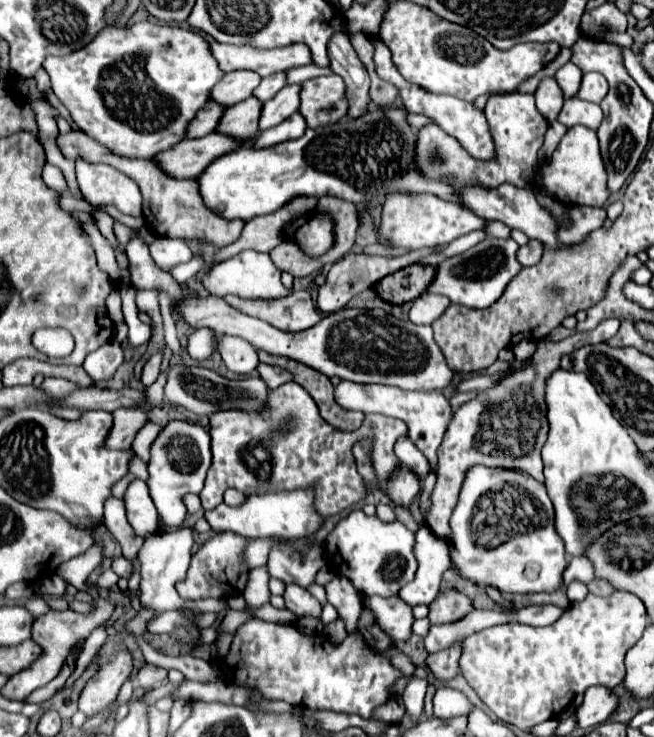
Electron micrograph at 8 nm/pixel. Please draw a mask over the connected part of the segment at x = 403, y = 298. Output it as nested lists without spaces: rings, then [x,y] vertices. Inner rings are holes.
[[[409,265],[379,279],[375,283],[375,291],[383,301],[391,305],[403,305],[425,293],[427,281],[431,281],[431,269],[433,267]]]

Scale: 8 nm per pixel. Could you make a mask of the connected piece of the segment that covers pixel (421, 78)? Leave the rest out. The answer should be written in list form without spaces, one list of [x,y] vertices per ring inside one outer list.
[[[387,1],[385,15],[379,27],[381,41],[393,53],[399,73],[429,93],[445,93],[463,101],[473,101],[479,95],[513,93],[529,77],[537,75],[559,55],[559,45],[549,43],[521,43],[507,51],[495,49],[483,37],[471,37],[471,29],[439,19],[431,9],[411,1]]]

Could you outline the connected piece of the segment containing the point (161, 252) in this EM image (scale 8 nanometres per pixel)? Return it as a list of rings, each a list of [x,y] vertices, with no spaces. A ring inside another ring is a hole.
[[[157,237],[151,245],[149,245],[149,251],[151,251],[151,257],[153,261],[165,271],[169,267],[175,267],[179,263],[187,263],[193,253],[191,249],[187,247],[185,241],[175,241],[175,239],[163,239],[163,237]]]

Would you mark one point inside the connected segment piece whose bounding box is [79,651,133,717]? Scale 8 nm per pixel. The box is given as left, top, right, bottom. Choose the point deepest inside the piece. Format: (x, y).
(100, 692)

